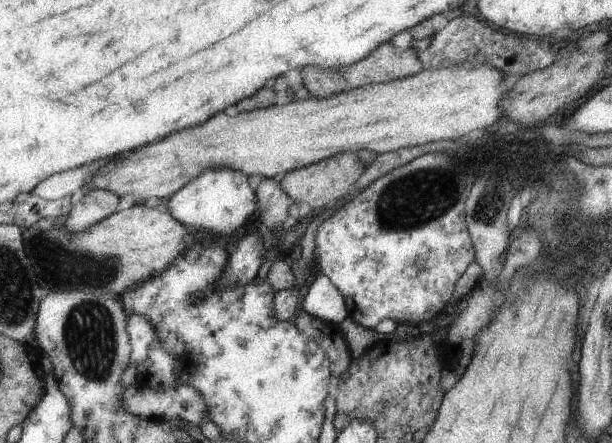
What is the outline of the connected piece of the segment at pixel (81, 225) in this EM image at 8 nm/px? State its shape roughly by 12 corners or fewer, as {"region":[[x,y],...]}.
{"region":[[90,189],[64,228],[79,233],[116,211],[119,196]]}

